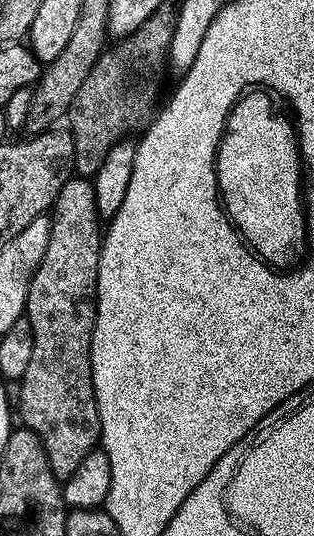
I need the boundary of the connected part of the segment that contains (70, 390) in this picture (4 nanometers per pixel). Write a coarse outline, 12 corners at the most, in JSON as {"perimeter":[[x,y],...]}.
{"perimeter":[[70,178],[27,284],[17,414],[66,480],[101,442],[101,219]]}

